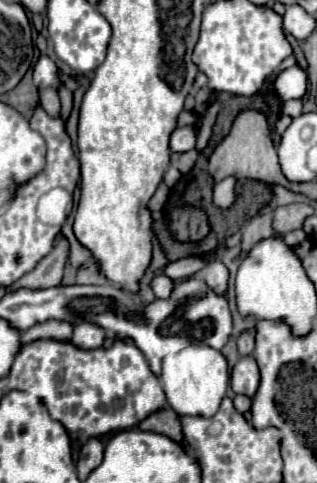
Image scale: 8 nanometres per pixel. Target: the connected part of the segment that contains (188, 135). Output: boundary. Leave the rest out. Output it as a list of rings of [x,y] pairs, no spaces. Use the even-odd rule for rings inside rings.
[[[182,126],[174,130],[170,138],[170,148],[172,152],[186,152],[196,146],[196,140],[198,140],[198,130],[194,126]]]

